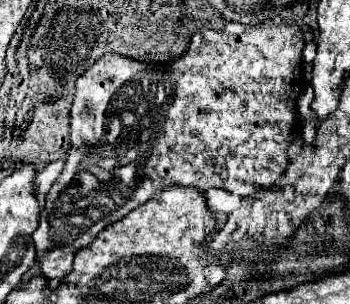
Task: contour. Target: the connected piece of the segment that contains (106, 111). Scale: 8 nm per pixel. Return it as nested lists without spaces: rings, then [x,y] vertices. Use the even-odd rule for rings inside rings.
[[[273,22],[273,30],[249,30],[249,34],[243,32],[243,38],[237,34],[227,34],[223,30],[209,30],[207,36],[205,34],[195,34],[191,38],[191,44],[187,48],[187,52],[169,64],[145,64],[145,62],[137,62],[133,58],[109,52],[105,54],[101,60],[97,60],[83,76],[77,78],[75,82],[75,98],[73,98],[73,106],[71,106],[71,148],[67,152],[67,162],[63,172],[59,174],[59,178],[53,182],[51,190],[47,192],[47,202],[45,208],[41,210],[41,218],[39,218],[39,228],[37,232],[33,232],[33,244],[37,250],[37,262],[41,268],[41,274],[47,280],[61,280],[63,276],[67,276],[71,272],[73,266],[73,252],[77,252],[83,246],[89,246],[93,242],[93,238],[107,228],[109,224],[121,220],[123,216],[127,216],[133,208],[141,206],[143,202],[151,200],[157,192],[165,190],[167,186],[179,184],[179,186],[193,186],[197,190],[209,190],[209,188],[223,188],[229,190],[233,194],[239,196],[249,196],[255,194],[257,190],[265,190],[269,186],[277,184],[277,178],[281,178],[281,174],[285,174],[285,166],[287,166],[287,148],[293,142],[293,138],[297,136],[295,132],[295,122],[297,122],[297,98],[301,94],[301,90],[289,90],[289,80],[293,80],[301,74],[303,70],[303,32],[301,28],[293,22],[289,26],[283,24],[275,24]],[[91,178],[99,180],[99,186],[91,186]]]

